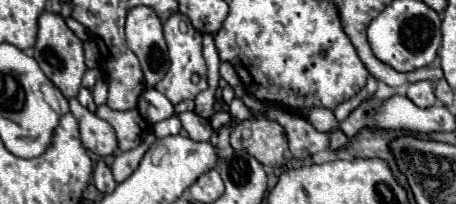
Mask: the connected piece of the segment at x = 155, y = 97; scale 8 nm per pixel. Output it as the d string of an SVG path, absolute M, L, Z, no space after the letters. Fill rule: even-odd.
M144 89L144 93L138 97L138 113L152 125L162 121L162 117L170 117L174 113L172 109L172 103L156 89Z

